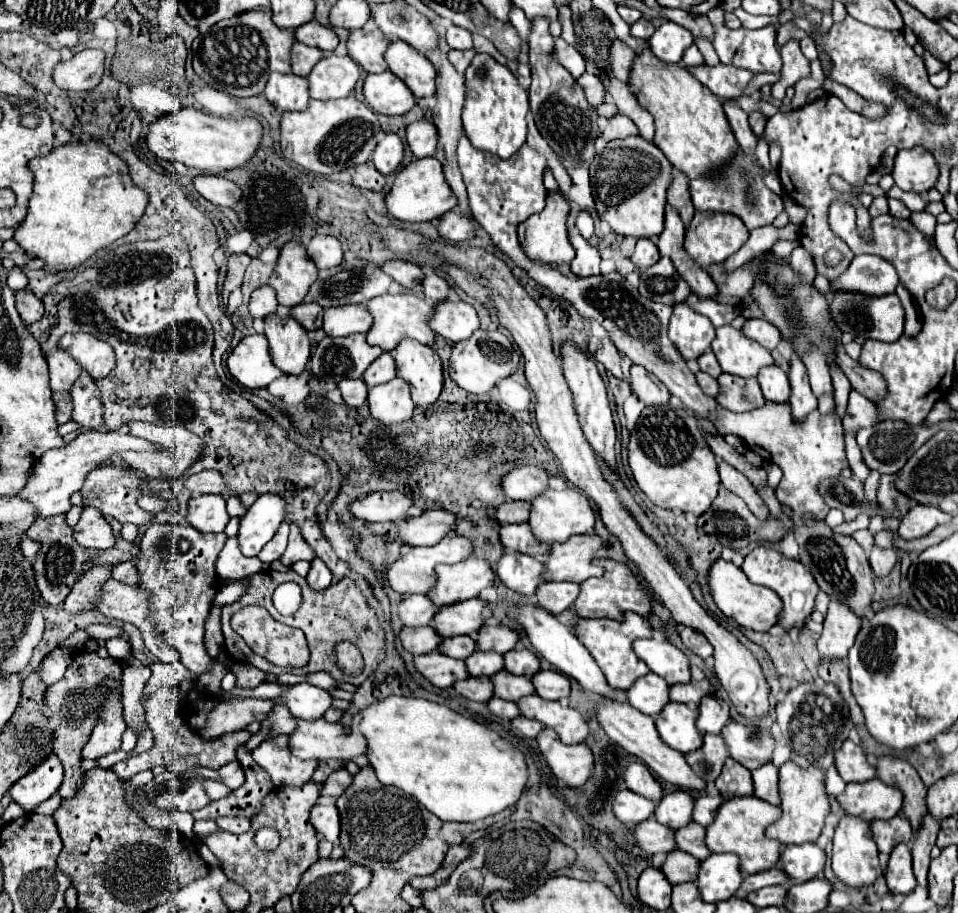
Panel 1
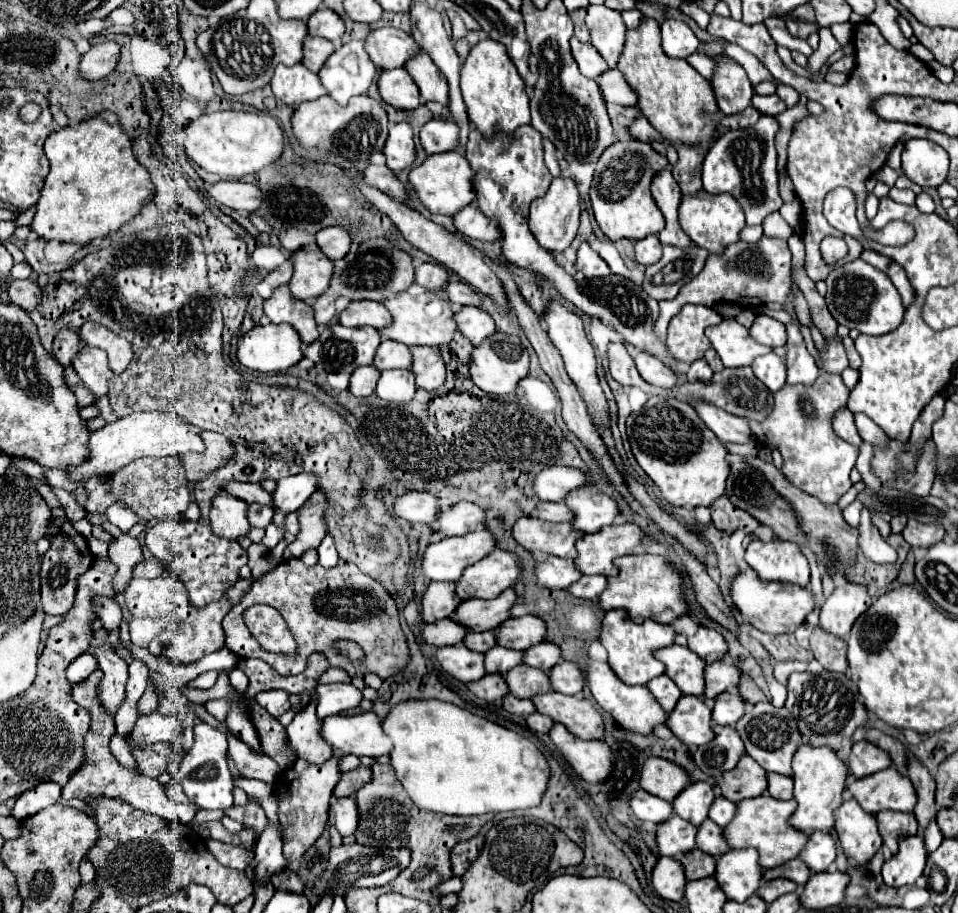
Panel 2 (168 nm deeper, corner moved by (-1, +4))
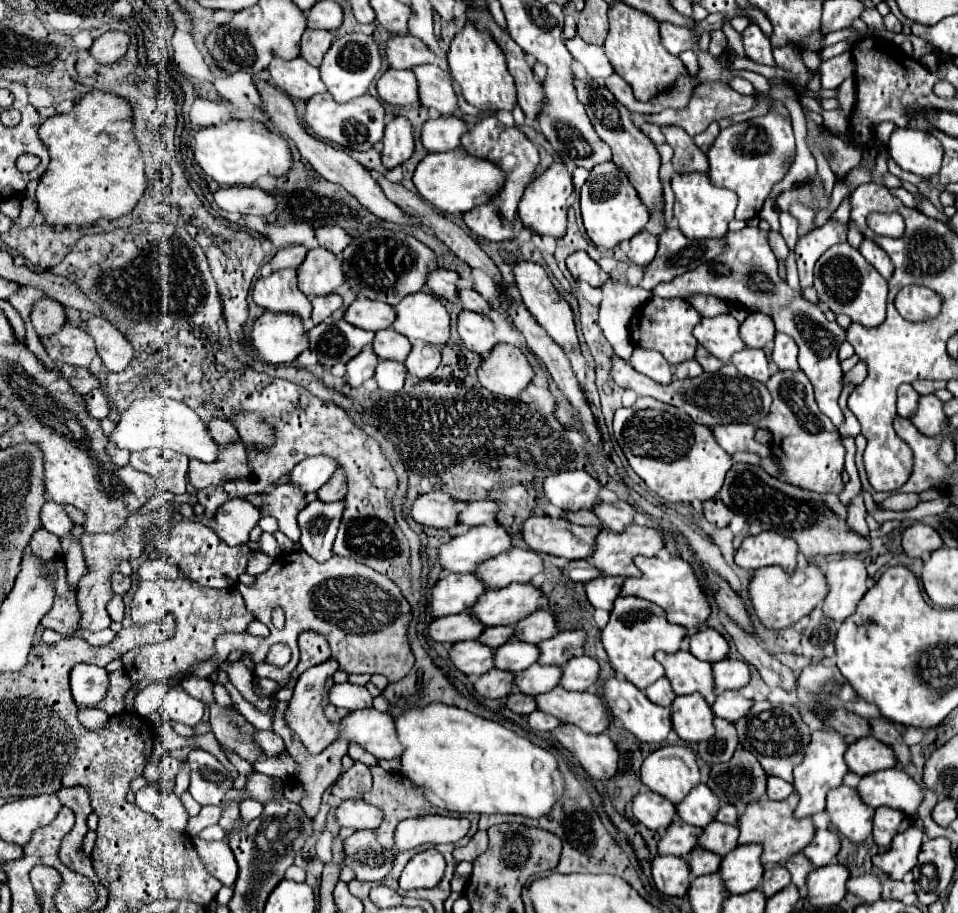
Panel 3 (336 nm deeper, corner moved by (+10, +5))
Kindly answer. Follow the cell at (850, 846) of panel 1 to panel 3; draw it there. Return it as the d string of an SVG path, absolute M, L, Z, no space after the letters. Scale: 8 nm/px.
M838 786L828 792L826 812L838 834L846 836L852 844L866 842L872 836L874 810L866 806L854 788Z

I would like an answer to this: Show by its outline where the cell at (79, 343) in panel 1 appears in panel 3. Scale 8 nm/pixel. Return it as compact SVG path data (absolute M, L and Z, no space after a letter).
M90 316L86 320L86 334L96 342L98 354L108 372L122 372L132 358L132 348L126 336L102 316Z

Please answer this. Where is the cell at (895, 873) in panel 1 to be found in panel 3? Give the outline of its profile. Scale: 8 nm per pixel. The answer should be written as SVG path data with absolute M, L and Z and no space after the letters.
M910 826L906 832L898 834L892 840L892 846L884 854L876 854L872 864L888 874L892 880L902 880L918 864L918 852L922 846L922 830Z

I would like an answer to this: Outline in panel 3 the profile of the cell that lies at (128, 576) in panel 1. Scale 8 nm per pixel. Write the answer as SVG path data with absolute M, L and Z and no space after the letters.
M160 556L160 558L148 558L148 560L144 560L138 566L136 574L138 574L140 580L158 580L158 578L170 578L170 580L174 580L174 578L180 576L180 570L172 562L168 562L166 558Z

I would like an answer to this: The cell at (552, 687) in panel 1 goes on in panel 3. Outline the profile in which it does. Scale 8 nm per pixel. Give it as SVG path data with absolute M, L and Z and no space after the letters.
M578 656L566 662L566 666L562 668L562 678L560 678L560 686L564 690L578 690L584 692L588 690L596 678L598 678L598 662L594 658L588 656Z

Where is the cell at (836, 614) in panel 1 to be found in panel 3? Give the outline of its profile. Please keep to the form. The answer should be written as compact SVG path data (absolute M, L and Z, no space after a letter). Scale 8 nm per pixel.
M856 558L832 560L826 566L824 576L828 582L828 594L822 602L824 616L842 622L856 610L858 600L868 592L864 562Z

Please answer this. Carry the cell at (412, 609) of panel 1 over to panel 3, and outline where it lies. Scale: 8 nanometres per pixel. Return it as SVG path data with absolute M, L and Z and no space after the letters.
M448 574L432 586L430 612L434 618L466 612L484 592L484 584L474 574Z

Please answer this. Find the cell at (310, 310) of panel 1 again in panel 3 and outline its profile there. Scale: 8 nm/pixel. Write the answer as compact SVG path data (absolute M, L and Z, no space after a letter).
M330 294L330 296L318 296L312 300L312 322L320 324L322 320L326 320L336 308L342 306L342 298L338 294Z

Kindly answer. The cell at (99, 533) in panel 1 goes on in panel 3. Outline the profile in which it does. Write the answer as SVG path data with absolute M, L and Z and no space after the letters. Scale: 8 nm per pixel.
M116 572L116 574L110 578L110 582L112 582L112 590L114 590L116 594L126 594L128 588L130 588L130 578L126 578L126 576L120 574L120 572Z

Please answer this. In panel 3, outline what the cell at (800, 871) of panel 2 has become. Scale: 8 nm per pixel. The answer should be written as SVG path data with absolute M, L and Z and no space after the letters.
M796 854L796 856L792 856L790 860L786 860L782 866L788 868L788 872L792 874L792 884L798 886L798 890L800 890L802 896L804 896L806 876L808 876L810 870L814 870L814 864L812 864L804 854Z

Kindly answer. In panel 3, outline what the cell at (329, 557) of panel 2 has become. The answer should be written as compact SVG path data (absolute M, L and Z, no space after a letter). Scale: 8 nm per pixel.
M314 500L298 514L298 526L302 530L300 544L314 560L324 562L332 556L332 542L338 532L340 516L342 500L332 504Z

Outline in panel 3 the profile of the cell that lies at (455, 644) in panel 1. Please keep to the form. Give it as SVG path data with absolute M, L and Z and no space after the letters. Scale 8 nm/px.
M496 626L496 628L486 628L476 640L480 644L496 650L496 646L506 644L512 636L514 636L514 628L512 626Z

